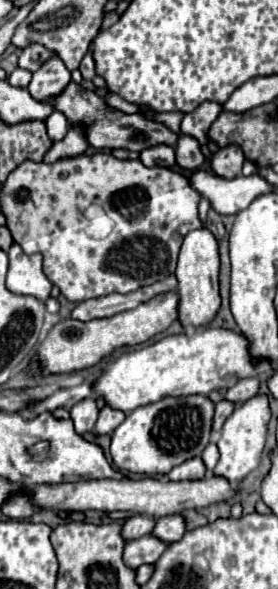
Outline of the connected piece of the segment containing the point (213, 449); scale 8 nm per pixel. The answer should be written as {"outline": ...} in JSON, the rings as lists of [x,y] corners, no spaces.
{"outline":[[[210,443],[210,445],[204,449],[204,453],[202,453],[202,459],[204,459],[204,463],[206,463],[206,467],[208,467],[210,471],[214,469],[214,465],[216,465],[218,457],[220,457],[220,453],[218,453],[216,443]]]}

